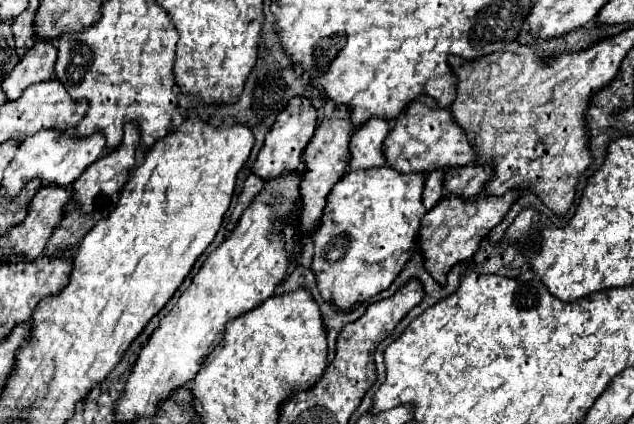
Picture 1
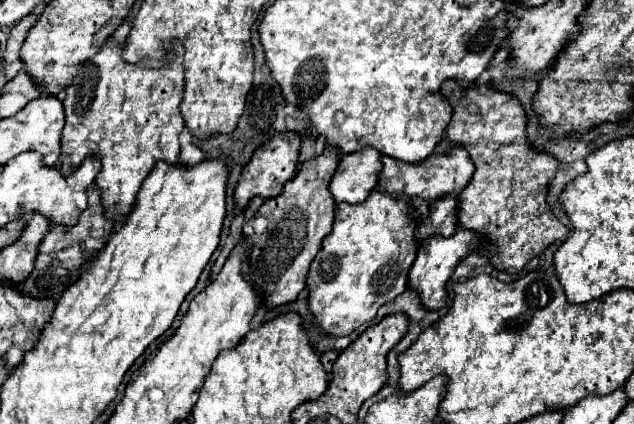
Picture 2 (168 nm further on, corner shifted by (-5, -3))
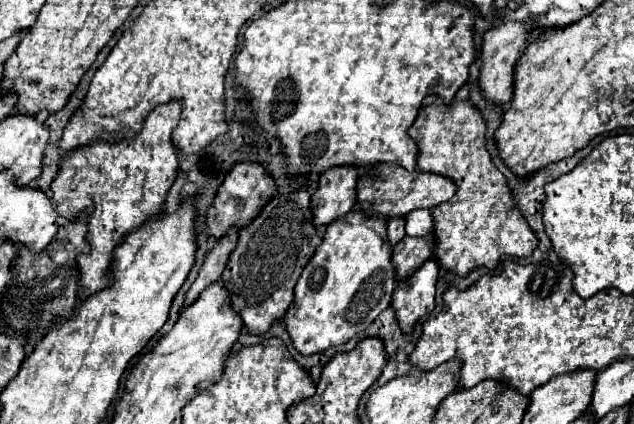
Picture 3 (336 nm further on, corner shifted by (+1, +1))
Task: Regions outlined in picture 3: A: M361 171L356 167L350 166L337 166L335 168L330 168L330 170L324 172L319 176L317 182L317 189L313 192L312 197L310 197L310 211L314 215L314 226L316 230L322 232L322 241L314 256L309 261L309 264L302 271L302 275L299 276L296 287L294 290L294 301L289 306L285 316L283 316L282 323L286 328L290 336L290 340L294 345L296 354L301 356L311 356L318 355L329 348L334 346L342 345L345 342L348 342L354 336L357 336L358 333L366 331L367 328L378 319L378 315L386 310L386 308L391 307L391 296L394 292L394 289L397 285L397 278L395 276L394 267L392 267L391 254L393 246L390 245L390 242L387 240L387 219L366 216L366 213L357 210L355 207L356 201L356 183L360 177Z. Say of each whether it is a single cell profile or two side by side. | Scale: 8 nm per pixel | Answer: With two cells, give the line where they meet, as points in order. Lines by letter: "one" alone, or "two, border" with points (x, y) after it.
A: two, border (355, 208), (352, 208), (345, 215), (338, 217), (321, 231)

